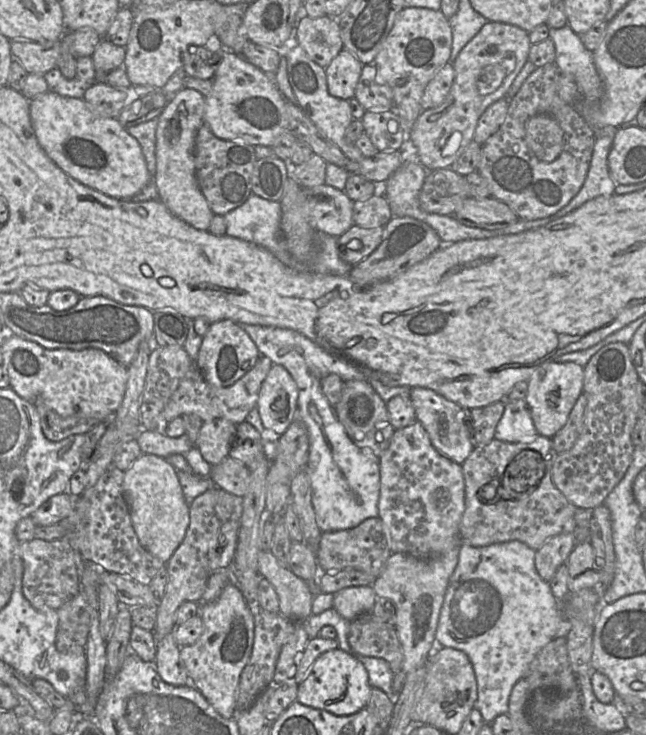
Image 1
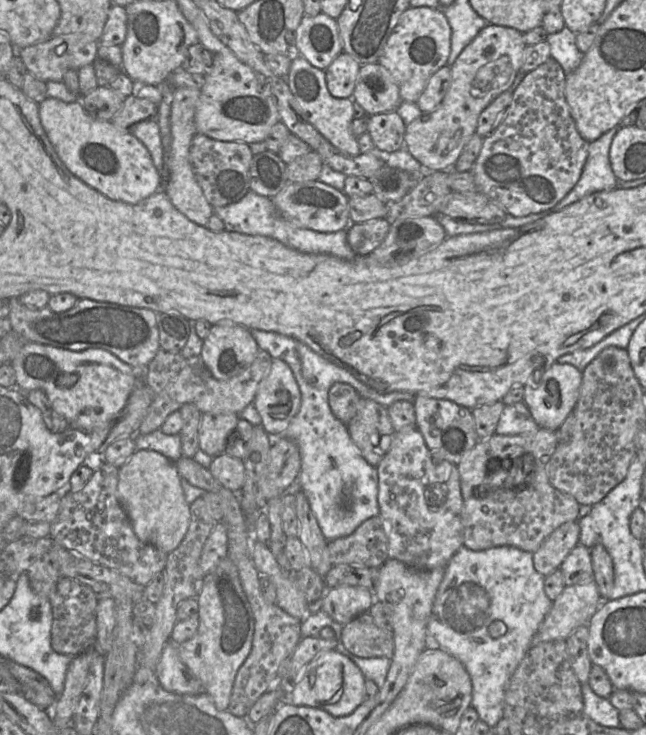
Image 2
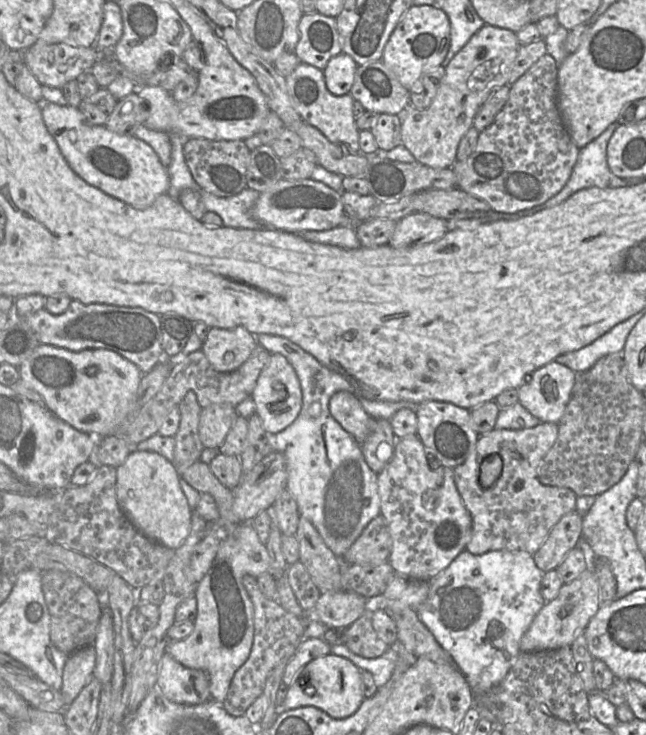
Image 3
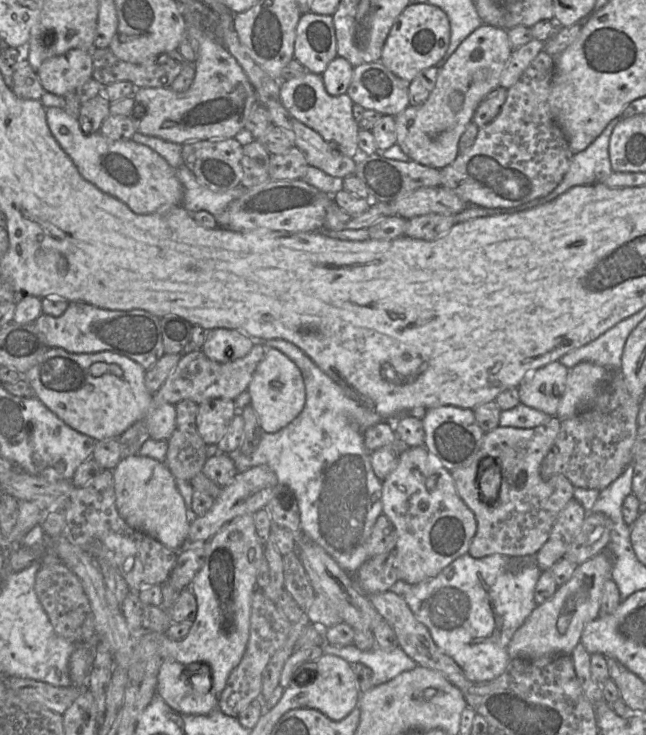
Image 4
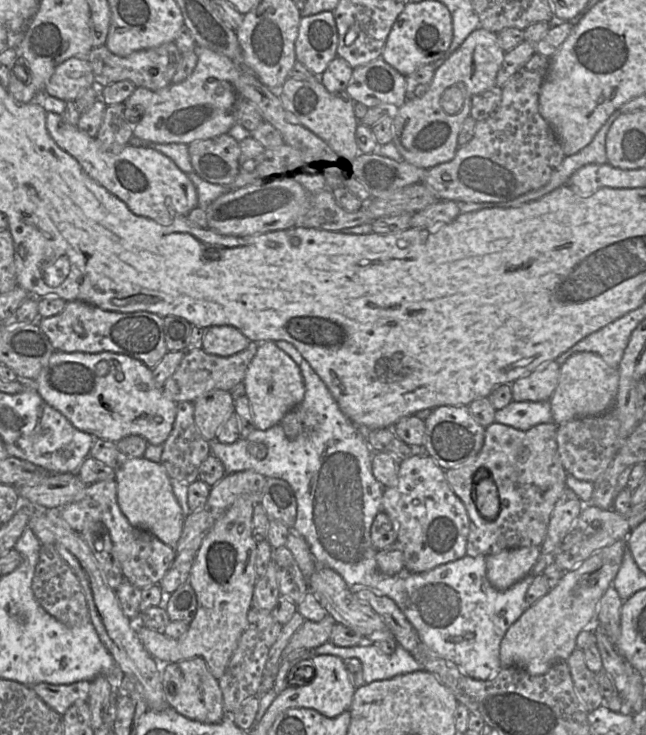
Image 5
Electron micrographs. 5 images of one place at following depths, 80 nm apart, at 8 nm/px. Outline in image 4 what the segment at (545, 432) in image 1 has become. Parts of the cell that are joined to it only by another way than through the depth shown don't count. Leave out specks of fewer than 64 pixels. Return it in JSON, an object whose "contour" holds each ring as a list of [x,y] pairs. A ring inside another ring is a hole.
{"contour":[[[557,360],[533,371],[518,386],[520,403],[556,416],[566,389],[568,370]]]}

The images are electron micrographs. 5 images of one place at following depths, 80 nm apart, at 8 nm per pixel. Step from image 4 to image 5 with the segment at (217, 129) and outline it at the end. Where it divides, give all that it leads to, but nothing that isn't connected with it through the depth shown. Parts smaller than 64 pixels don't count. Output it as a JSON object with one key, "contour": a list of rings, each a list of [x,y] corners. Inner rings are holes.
{"contour":[[[196,47],[197,65],[193,72],[180,83],[152,91],[136,87],[123,103],[126,109],[138,110],[142,117],[136,124],[133,136],[154,143],[190,144],[227,134],[237,122],[236,110],[242,97],[237,92],[240,66],[230,58],[208,48]]]}

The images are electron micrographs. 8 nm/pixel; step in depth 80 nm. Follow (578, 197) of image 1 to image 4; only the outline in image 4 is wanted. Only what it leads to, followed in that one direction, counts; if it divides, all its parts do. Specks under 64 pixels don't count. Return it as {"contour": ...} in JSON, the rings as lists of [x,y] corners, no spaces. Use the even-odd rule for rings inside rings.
{"contour":[[[619,115],[608,123],[603,132],[585,150],[573,155],[568,171],[550,194],[506,209],[507,214],[544,205],[575,186],[603,182],[613,172],[609,157],[609,142],[618,121]]]}

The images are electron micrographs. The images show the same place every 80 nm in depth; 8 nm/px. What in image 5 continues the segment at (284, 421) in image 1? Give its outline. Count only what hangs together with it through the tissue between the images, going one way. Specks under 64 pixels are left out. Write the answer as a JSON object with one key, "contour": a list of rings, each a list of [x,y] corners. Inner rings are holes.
{"contour":[[[275,342],[258,343],[257,352],[250,362],[243,380],[256,429],[267,430],[283,419],[288,411],[302,403],[305,384],[301,369]]]}

